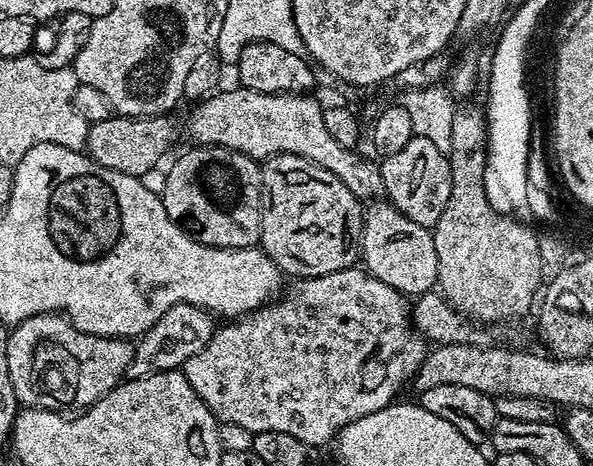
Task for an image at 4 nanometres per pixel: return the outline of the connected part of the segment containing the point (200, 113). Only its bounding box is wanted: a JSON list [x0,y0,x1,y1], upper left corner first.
[190,87,385,199]

